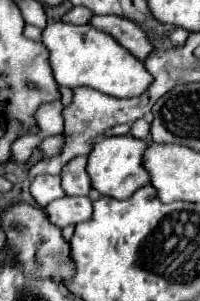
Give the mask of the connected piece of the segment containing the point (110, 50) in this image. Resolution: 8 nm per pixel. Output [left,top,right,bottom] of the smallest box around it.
[42,22,152,98]

